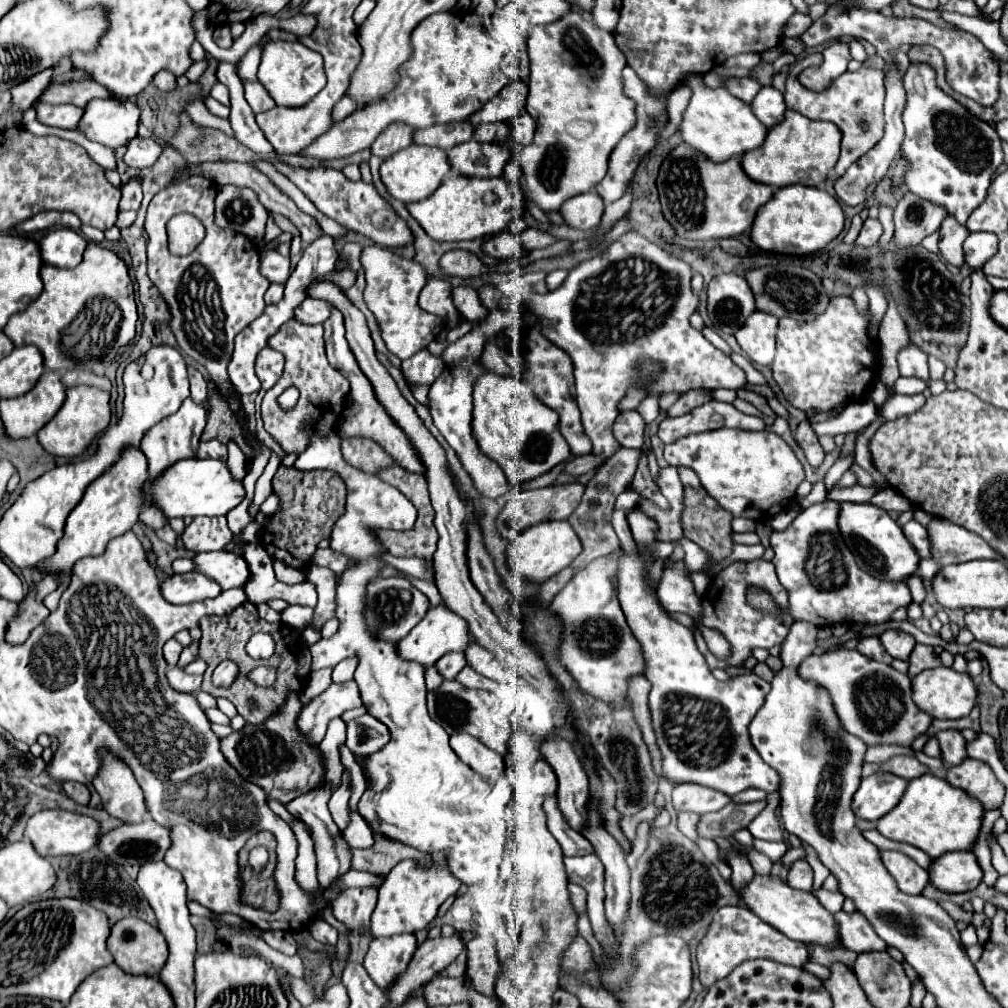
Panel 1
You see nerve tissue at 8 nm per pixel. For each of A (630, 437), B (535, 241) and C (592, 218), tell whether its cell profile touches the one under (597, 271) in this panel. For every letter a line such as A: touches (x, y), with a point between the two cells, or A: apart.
A: touches (612, 432)
B: apart
C: apart

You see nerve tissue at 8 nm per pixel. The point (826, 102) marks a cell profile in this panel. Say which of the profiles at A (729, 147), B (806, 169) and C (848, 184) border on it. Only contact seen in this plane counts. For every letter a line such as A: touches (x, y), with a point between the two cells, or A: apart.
A: apart
B: touches (826, 121)
C: touches (858, 158)

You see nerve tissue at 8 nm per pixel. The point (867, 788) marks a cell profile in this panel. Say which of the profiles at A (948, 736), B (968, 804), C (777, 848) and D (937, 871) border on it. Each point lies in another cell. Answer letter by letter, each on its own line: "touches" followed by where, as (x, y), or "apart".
A: apart
B: touches (896, 804)
C: apart
D: apart

